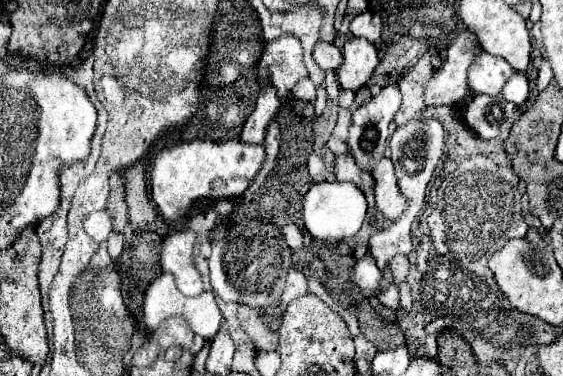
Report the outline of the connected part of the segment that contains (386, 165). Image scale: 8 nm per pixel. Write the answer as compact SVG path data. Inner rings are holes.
M382 158L378 164L372 166L370 170L372 178L374 178L374 192L376 192L376 208L384 214L384 218L388 220L396 220L404 210L406 210L406 202L396 186L396 176L394 176L394 168L392 168L392 160L390 158Z

